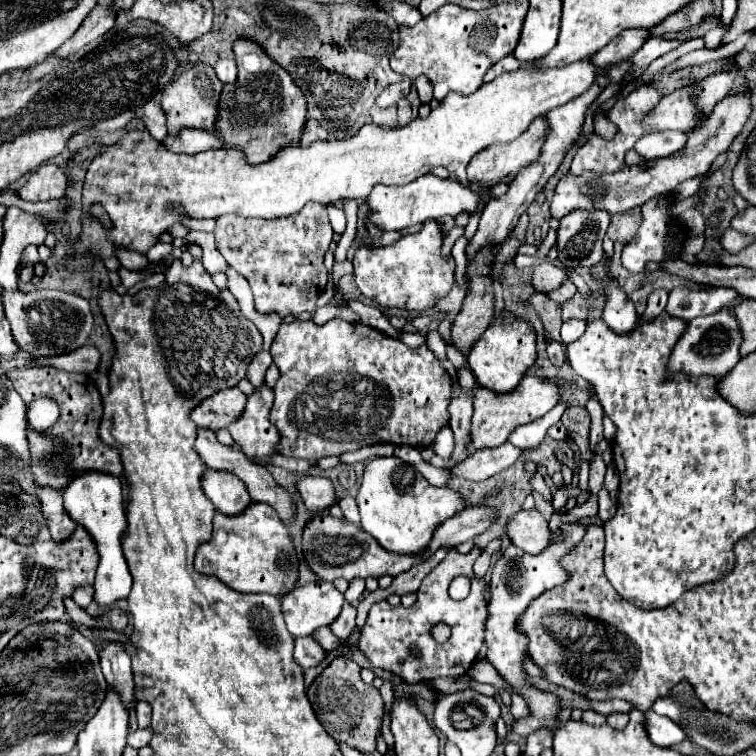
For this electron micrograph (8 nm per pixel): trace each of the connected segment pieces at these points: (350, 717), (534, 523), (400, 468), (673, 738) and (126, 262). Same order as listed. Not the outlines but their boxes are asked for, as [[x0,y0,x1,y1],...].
[[307,658,383,754],[507,510,549,552],[357,456,463,554],[645,710,687,746],[115,248,149,270]]

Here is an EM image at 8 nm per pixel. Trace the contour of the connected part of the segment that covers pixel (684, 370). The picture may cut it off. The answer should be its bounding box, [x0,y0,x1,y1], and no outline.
[667,310,741,378]

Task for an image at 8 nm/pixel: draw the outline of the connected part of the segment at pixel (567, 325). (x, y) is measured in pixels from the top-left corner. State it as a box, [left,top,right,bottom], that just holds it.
[561,318,587,344]

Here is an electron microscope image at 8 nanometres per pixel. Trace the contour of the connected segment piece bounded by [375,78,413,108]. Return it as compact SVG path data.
M403 78L403 80L397 82L397 84L391 84L391 86L387 86L387 88L379 94L379 98L377 98L375 104L377 104L379 108L391 108L391 106L395 106L401 98L405 98L405 96L409 94L411 86L413 86L413 82L411 82L409 78Z

